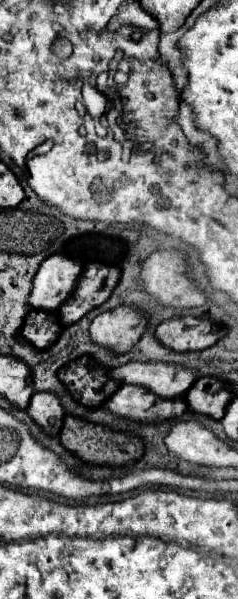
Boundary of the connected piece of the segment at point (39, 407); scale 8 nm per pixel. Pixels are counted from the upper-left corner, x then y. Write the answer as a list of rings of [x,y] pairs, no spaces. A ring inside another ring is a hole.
[[[35,392],[27,414],[31,416],[31,420],[41,426],[41,430],[49,436],[57,436],[63,424],[63,406],[59,404],[57,396],[51,396],[47,392]]]

